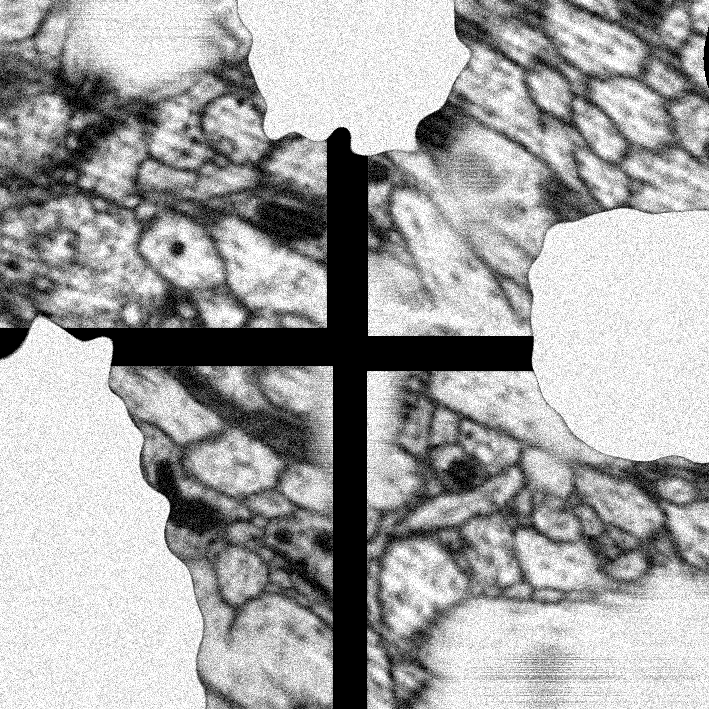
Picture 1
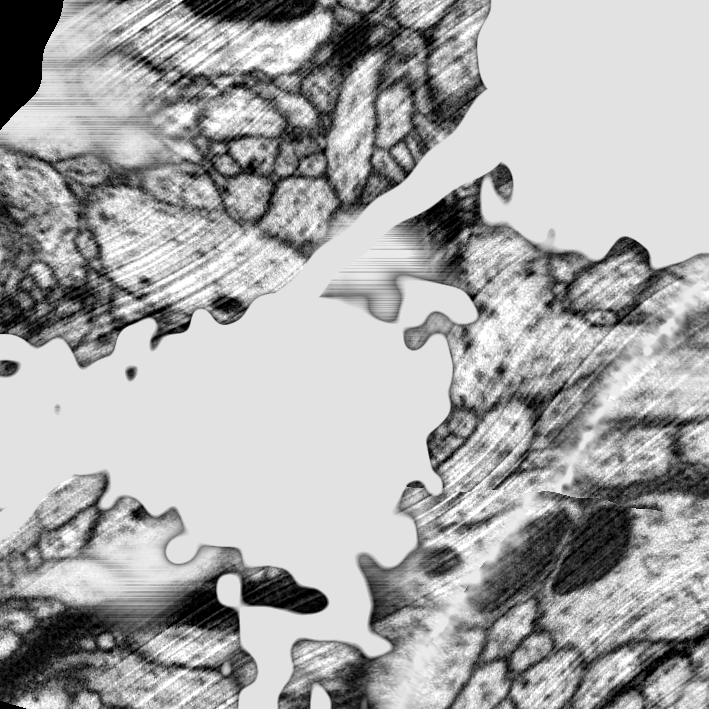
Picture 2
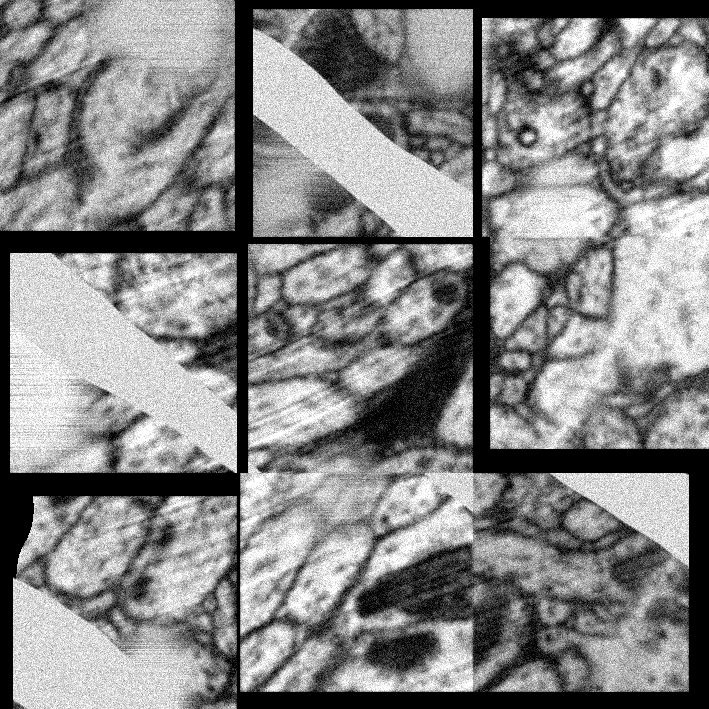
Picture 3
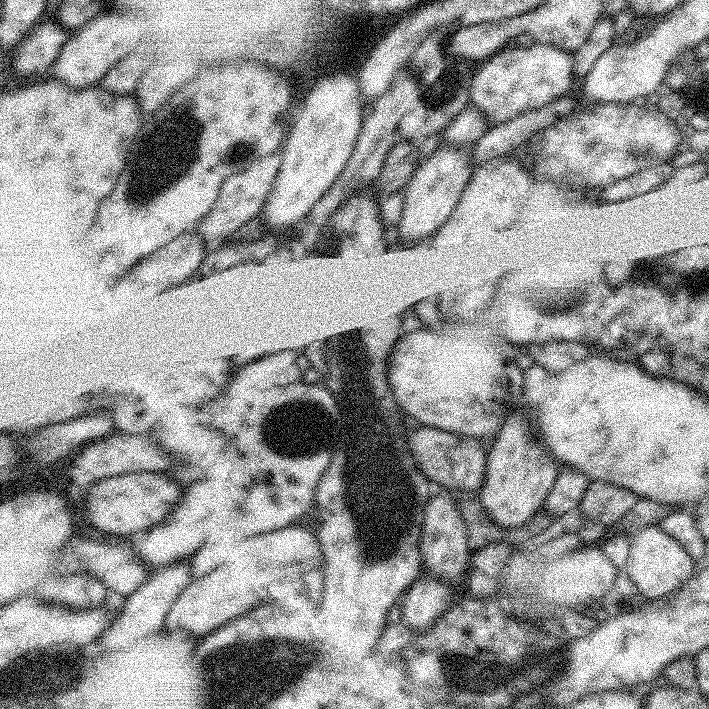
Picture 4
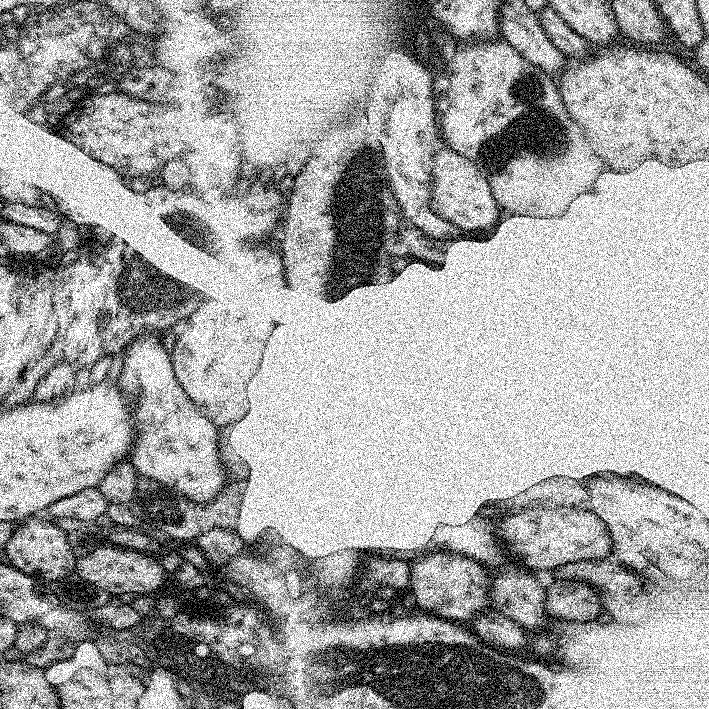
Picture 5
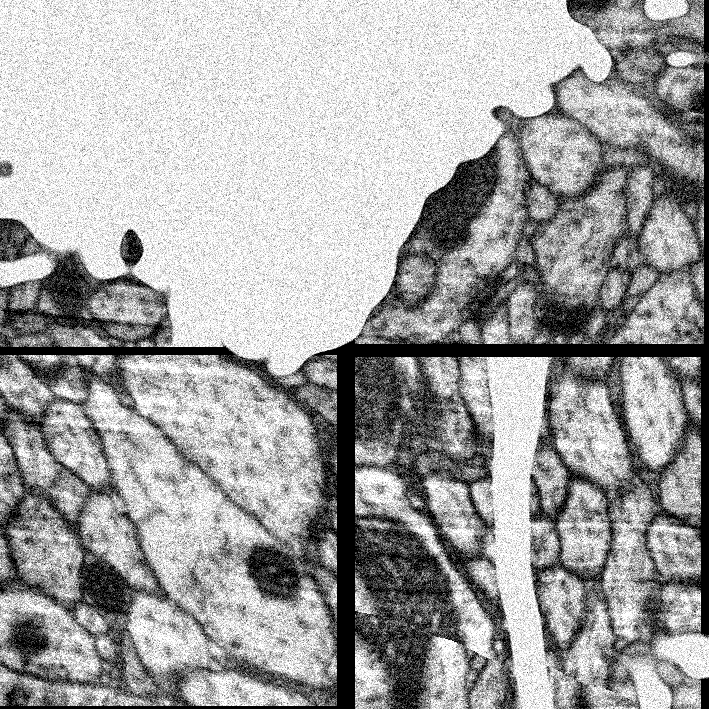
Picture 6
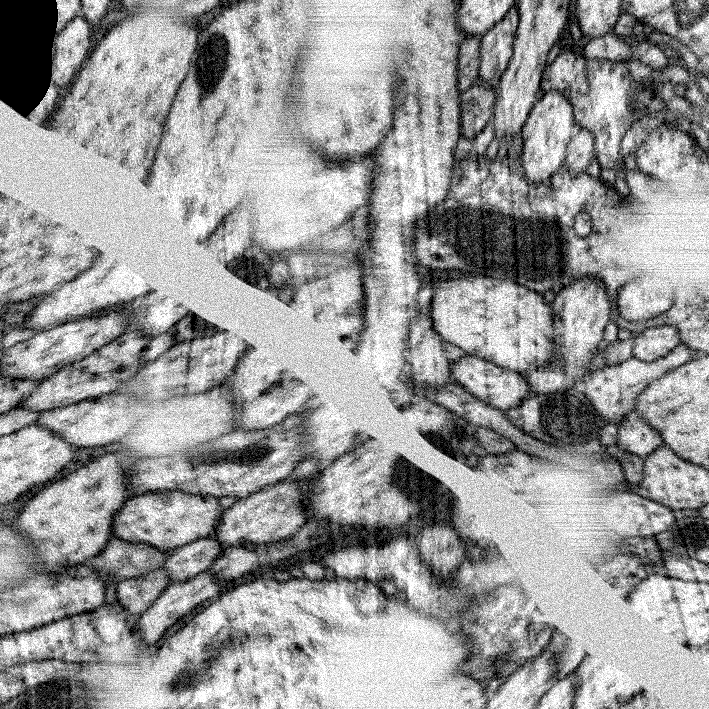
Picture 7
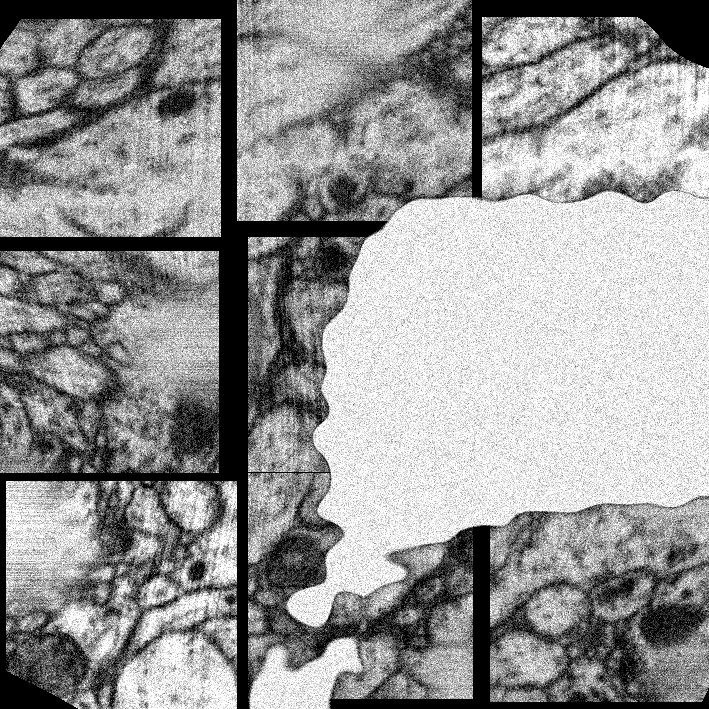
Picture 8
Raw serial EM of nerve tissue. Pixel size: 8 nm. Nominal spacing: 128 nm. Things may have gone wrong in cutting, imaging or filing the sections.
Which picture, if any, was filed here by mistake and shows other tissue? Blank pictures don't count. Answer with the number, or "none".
none

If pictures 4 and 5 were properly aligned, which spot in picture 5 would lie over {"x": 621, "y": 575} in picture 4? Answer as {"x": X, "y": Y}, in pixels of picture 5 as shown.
{"x": 83, "y": 569}

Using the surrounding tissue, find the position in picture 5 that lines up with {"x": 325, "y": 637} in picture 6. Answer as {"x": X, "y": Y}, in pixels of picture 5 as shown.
{"x": 478, "y": 33}

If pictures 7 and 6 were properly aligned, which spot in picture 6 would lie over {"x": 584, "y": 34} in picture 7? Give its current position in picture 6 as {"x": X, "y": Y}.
{"x": 655, "y": 226}

